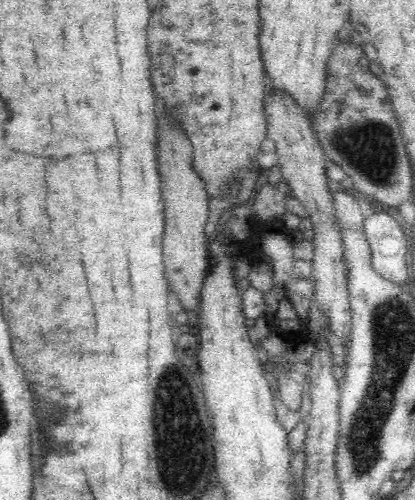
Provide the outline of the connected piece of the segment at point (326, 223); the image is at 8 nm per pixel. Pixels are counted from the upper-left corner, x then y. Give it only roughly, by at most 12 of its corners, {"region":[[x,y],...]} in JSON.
{"region":[[267,92],[265,138],[314,230],[313,296],[339,343],[352,313],[326,155],[290,93]]}

